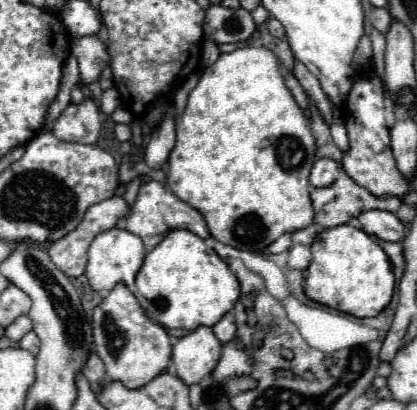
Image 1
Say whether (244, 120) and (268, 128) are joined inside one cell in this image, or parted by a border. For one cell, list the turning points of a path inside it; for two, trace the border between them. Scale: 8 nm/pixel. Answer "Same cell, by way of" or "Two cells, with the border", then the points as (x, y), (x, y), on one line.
Same cell, by way of (261, 134)

